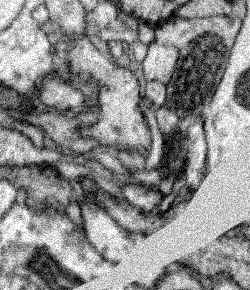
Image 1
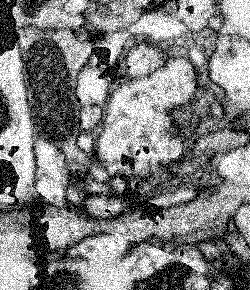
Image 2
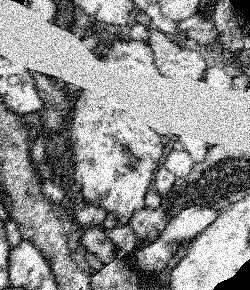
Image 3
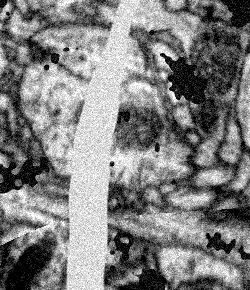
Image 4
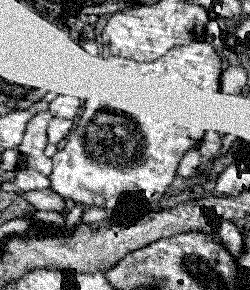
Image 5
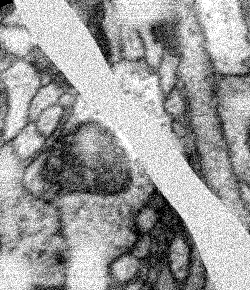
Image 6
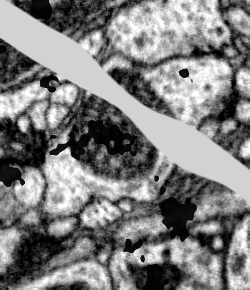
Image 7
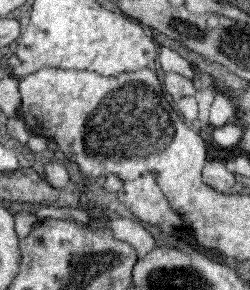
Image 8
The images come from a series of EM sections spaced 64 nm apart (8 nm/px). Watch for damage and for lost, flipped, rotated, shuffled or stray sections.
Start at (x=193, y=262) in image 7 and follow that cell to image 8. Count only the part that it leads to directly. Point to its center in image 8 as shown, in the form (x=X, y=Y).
(x=69, y=274)

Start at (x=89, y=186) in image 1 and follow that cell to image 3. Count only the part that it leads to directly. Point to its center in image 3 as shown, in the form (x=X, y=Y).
(x=29, y=270)

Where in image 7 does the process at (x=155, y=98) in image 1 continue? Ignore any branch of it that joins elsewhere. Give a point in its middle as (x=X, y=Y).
(x=56, y=113)

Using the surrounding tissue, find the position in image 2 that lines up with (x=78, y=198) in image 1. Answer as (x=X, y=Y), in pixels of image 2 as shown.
(x=171, y=223)

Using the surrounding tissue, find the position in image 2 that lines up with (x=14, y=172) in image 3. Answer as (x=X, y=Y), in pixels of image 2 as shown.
(x=199, y=215)

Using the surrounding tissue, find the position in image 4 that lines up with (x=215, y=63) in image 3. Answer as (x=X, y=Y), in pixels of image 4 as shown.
(x=136, y=32)

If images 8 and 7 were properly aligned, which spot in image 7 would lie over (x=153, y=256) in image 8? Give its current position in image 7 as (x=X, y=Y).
(x=88, y=268)

